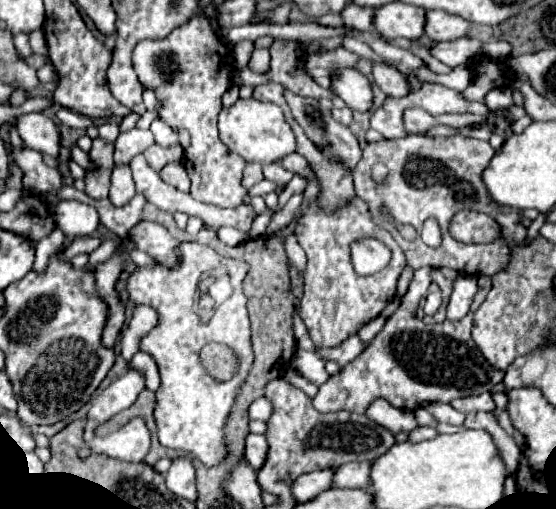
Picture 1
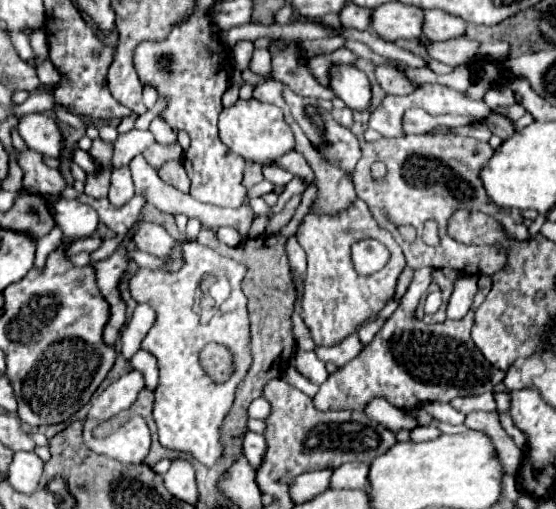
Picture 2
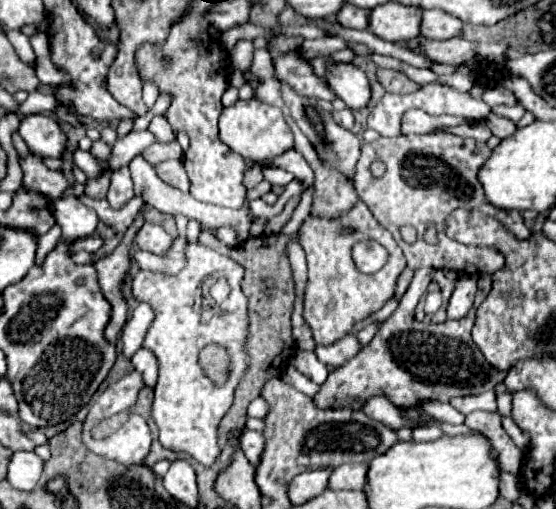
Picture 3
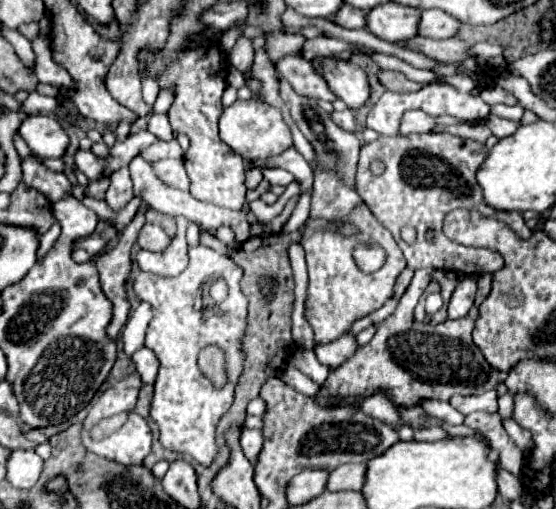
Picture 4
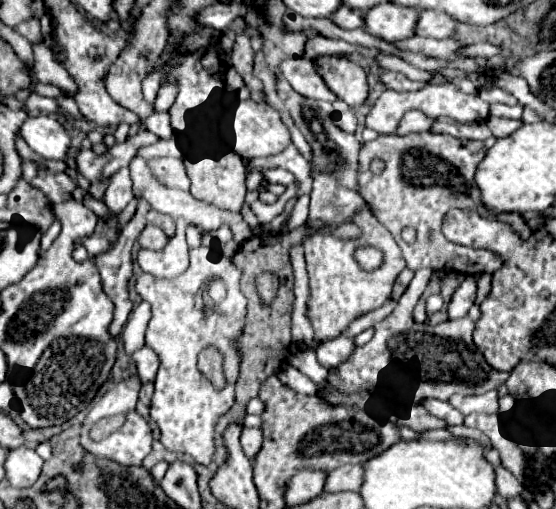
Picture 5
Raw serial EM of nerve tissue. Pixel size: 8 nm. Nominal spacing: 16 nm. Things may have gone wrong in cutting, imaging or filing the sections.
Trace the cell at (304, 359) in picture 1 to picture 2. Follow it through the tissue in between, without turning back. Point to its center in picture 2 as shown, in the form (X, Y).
(306, 362)

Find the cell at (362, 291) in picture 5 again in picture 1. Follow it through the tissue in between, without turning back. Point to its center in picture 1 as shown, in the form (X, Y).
(337, 302)

